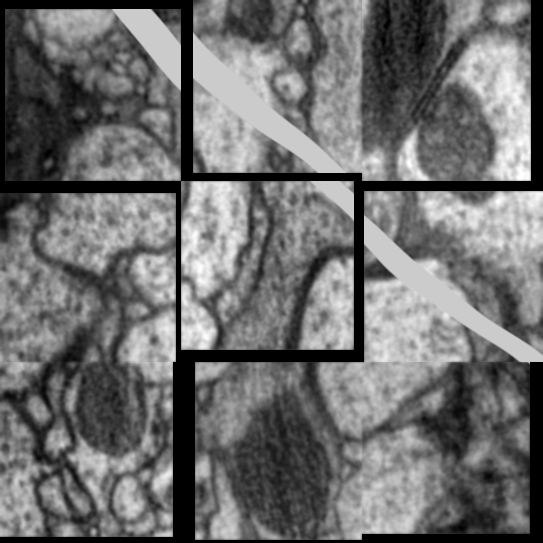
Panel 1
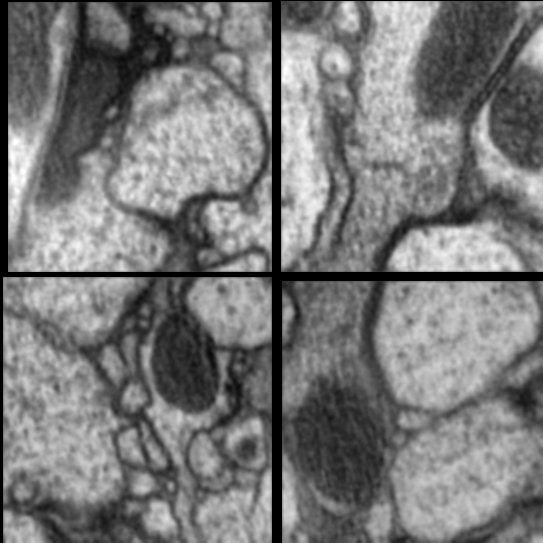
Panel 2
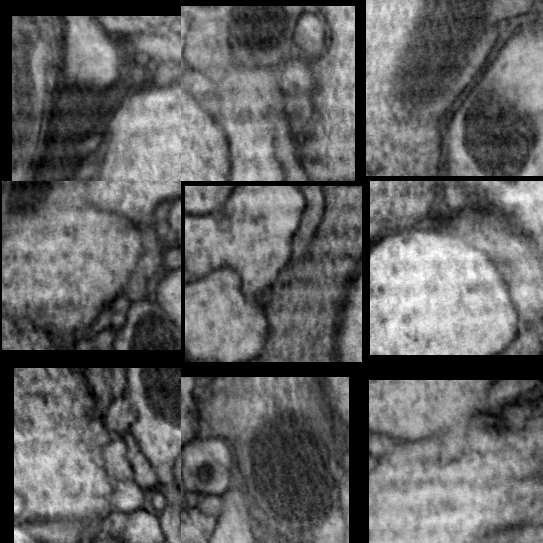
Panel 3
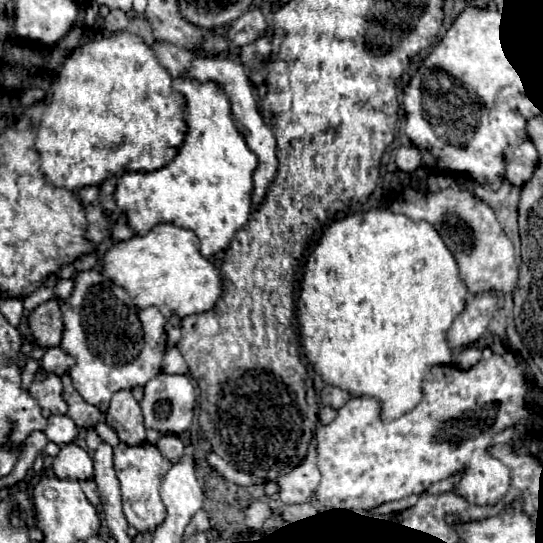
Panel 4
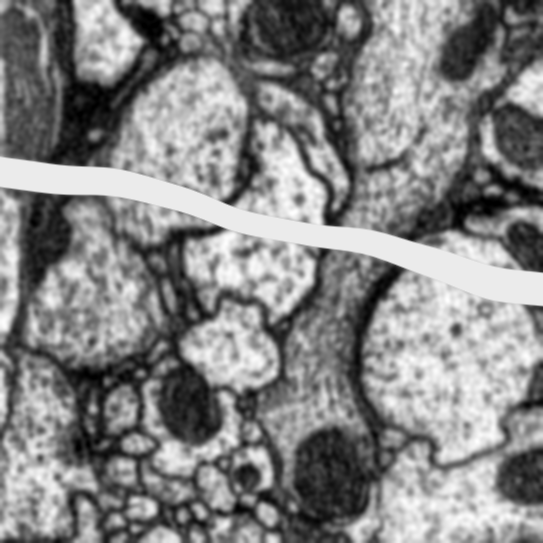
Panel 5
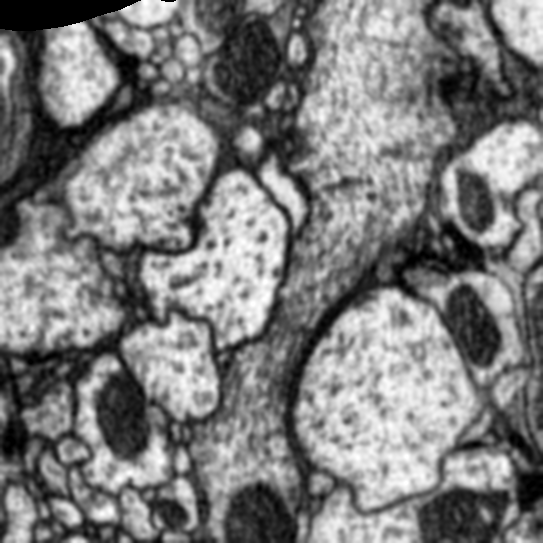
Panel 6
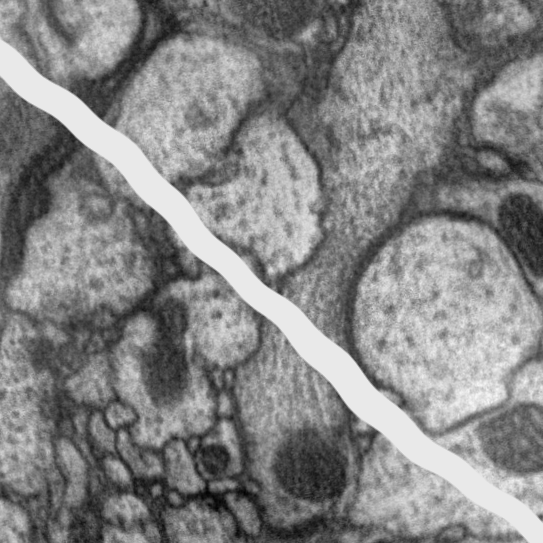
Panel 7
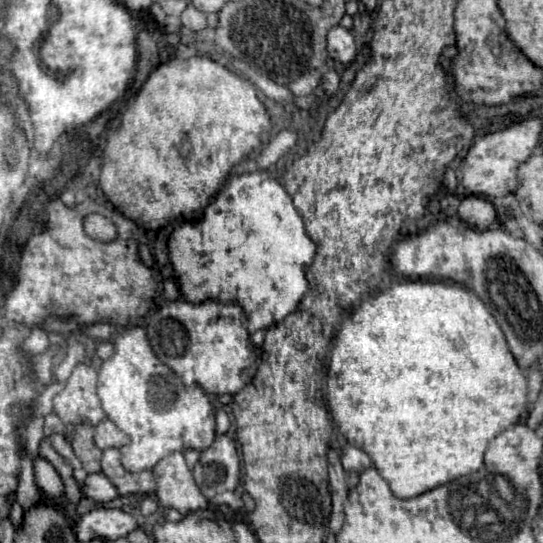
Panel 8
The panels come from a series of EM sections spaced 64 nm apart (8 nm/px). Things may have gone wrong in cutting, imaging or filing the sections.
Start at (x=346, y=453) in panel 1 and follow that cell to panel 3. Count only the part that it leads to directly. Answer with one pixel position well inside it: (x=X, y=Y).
(x=376, y=444)

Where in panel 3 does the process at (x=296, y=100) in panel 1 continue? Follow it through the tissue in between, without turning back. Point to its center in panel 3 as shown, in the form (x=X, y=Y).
(x=294, y=79)

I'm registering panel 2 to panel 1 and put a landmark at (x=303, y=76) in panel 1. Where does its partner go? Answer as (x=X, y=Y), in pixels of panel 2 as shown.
(x=352, y=56)

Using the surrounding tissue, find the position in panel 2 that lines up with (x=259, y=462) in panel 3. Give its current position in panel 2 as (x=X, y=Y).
(x=306, y=442)

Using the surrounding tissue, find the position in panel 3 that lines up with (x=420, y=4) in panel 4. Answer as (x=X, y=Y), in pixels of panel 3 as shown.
(x=464, y=41)

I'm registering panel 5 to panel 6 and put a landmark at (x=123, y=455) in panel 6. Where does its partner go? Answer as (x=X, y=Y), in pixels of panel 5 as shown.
(x=193, y=439)

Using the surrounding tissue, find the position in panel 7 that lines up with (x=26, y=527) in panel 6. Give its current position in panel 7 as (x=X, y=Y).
(x=82, y=489)

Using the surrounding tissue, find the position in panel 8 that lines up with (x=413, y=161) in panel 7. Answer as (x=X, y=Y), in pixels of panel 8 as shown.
(x=397, y=215)

